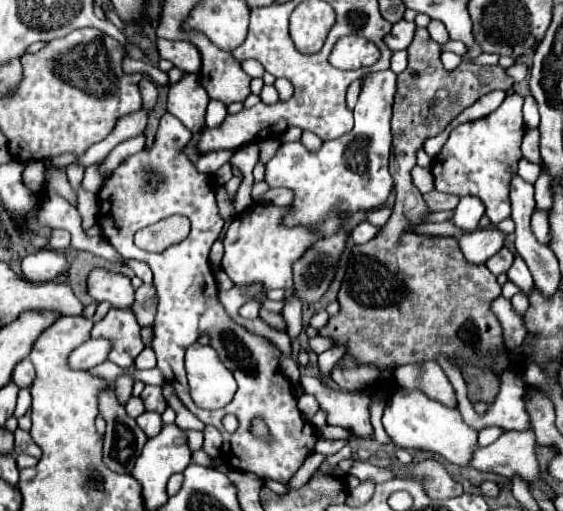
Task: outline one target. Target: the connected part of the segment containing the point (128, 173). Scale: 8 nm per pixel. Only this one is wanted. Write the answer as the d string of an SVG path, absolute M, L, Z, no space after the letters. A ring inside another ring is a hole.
M171 113L161 117L157 139L151 149L143 149L141 153L129 157L117 171L105 179L99 201L101 215L99 225L107 241L125 257L145 261L153 271L153 285L157 291L157 317L153 323L155 339L153 351L157 355L157 367L163 371L165 379L175 387L177 397L183 405L199 417L203 423L217 427L223 433L221 455L225 461L243 471L251 471L261 479L275 479L287 483L297 469L303 465L305 457L313 451L317 441L317 431L311 423L305 423L297 409L297 401L293 399L291 383L279 373L279 349L267 343L263 337L249 333L245 327L233 323L223 307L215 299L217 283L209 265L209 249L217 241L223 219L219 215L219 207L213 191L213 177L203 175L195 169L195 165L185 157L183 147L191 139L189 129ZM169 215L185 215L191 221L191 233L185 241L171 245L163 253L149 253L133 243L135 231L157 223ZM209 331L211 347L219 353L227 369L233 371L239 389L229 405L217 411L205 411L197 407L189 395L189 383L185 379L185 349L197 341L201 333ZM225 413L235 413L239 419L239 429L235 433L227 433L221 425L221 417ZM255 415L263 415L273 443L259 441L249 433L249 421ZM309 445L309 453L299 453Z

